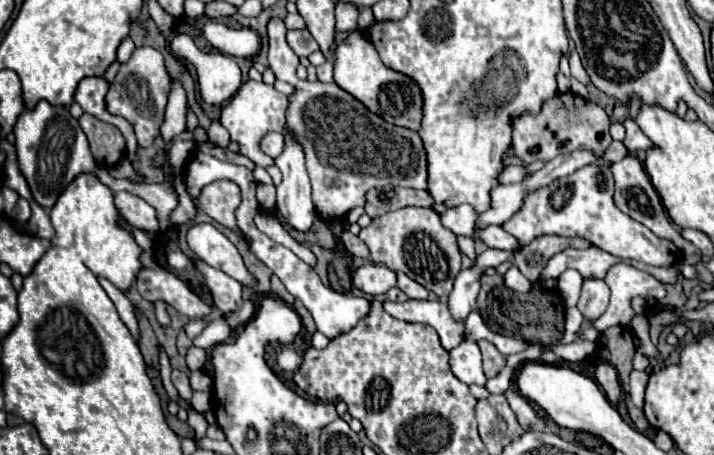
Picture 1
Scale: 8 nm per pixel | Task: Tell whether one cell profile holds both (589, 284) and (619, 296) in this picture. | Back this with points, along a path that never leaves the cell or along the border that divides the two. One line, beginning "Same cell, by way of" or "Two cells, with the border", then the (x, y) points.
Two cells, with the border (585, 322), (593, 323), (594, 321), (596, 321), (596, 319), (599, 319), (608, 308), (610, 302), (610, 288), (604, 280)

